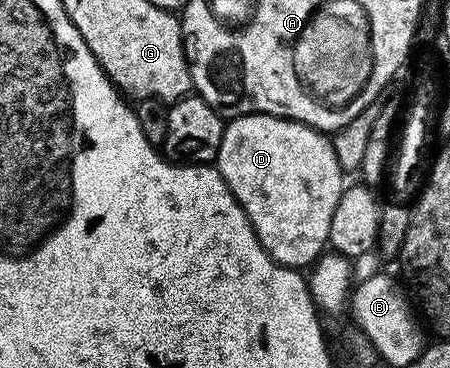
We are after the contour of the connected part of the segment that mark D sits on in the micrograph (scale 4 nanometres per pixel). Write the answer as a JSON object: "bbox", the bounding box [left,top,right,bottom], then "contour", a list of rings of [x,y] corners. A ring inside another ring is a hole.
{"bbox":[215,115,343,269],"contour":[[[239,115],[226,122],[215,166],[243,213],[247,213],[263,249],[274,261],[294,269],[305,269],[317,262],[326,250],[331,217],[343,190],[343,172],[339,161],[335,161],[335,149],[328,134],[294,119],[280,119],[278,115]]]}

